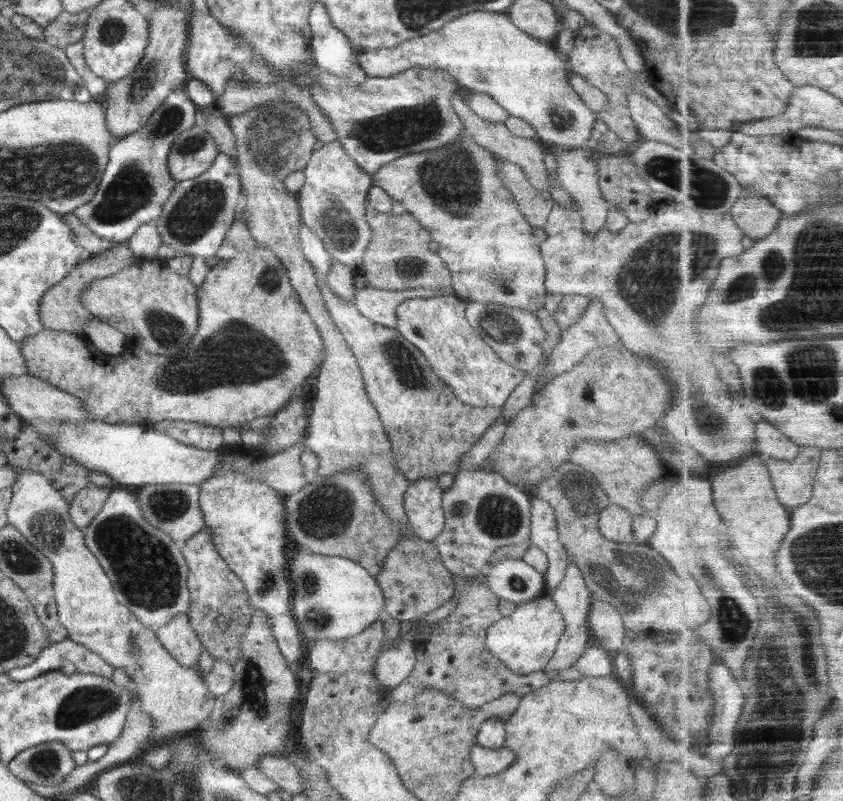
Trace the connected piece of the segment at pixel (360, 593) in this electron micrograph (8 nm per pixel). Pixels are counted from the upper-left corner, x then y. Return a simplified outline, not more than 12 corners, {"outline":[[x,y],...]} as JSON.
{"outline":[[299,549],[291,609],[308,640],[379,621],[377,579],[348,558]]}

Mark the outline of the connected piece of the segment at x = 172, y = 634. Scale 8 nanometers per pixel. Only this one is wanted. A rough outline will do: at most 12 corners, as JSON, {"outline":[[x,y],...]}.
{"outline":[[187,613],[155,630],[186,668],[198,669],[202,644]]}

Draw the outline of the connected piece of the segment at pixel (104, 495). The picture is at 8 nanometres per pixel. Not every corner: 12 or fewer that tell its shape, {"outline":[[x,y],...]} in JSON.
{"outline":[[89,485],[69,504],[72,522],[85,529],[113,488]]}

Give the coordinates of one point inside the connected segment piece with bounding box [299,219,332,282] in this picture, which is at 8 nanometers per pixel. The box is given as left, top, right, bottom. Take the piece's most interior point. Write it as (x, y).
(313, 248)

